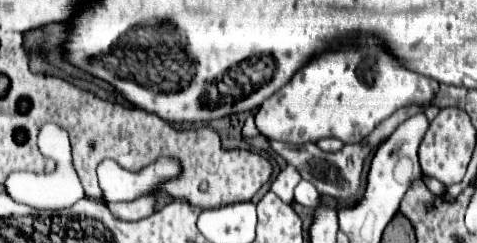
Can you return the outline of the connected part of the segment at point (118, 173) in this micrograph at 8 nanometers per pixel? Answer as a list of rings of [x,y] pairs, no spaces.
[[[105,159],[97,167],[99,185],[103,189],[103,199],[113,201],[133,201],[141,195],[157,191],[157,183],[173,179],[179,175],[179,163],[175,159],[159,159],[139,173],[129,173],[111,159]]]

